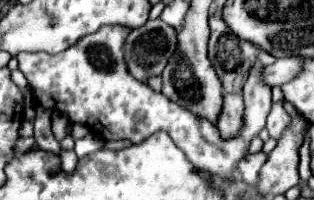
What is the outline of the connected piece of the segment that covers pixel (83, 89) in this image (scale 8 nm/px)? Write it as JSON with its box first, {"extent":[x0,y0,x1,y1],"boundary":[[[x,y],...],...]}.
{"extent":[18,27,272,179],"boundary":[[[102,27],[96,35],[88,35],[80,39],[80,43],[68,47],[58,55],[48,53],[18,53],[18,65],[28,85],[42,107],[56,109],[66,113],[74,123],[82,123],[98,133],[104,139],[130,139],[132,143],[140,143],[148,139],[156,131],[166,131],[174,145],[184,151],[190,163],[198,171],[208,171],[222,179],[232,179],[236,163],[244,157],[246,147],[250,145],[252,137],[266,127],[266,117],[272,107],[272,93],[270,85],[264,83],[262,63],[254,63],[248,81],[244,85],[244,127],[240,137],[224,141],[216,131],[216,125],[184,111],[178,103],[172,103],[162,93],[152,91],[148,85],[132,79],[128,71],[124,71],[124,57],[122,45],[124,35],[130,29],[126,27]]]}

